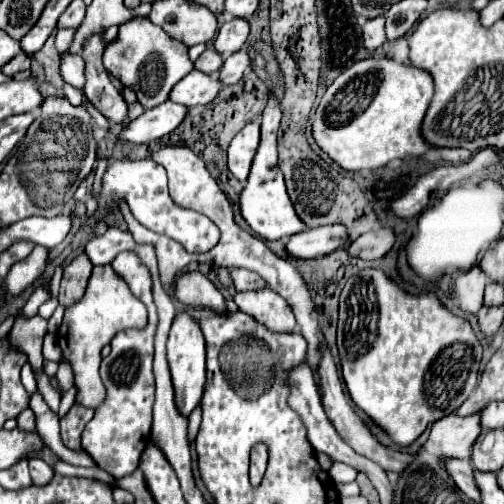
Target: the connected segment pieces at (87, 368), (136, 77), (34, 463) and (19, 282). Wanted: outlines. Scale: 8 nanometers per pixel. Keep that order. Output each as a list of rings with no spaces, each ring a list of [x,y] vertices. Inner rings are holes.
[[[110,264],[106,266],[96,266],[92,270],[92,276],[90,276],[90,282],[88,282],[88,290],[84,294],[84,298],[80,302],[76,302],[74,306],[66,308],[66,314],[64,314],[64,322],[62,326],[58,328],[58,346],[62,350],[62,362],[68,362],[72,366],[72,372],[74,372],[74,386],[76,386],[76,404],[80,406],[86,406],[86,408],[96,408],[100,402],[104,402],[106,398],[106,390],[104,390],[104,384],[102,384],[102,378],[98,374],[98,368],[100,368],[100,350],[124,328],[144,328],[146,326],[146,306],[134,296],[130,294],[128,290],[128,284],[112,270]]]
[[[134,18],[120,26],[116,42],[110,42],[104,50],[104,68],[112,78],[134,90],[140,104],[150,110],[168,100],[170,90],[188,72],[192,72],[192,60],[188,58],[188,46],[170,38],[160,26],[154,26],[148,18]]]
[[[30,458],[30,476],[32,476],[32,480],[34,480],[34,484],[38,484],[38,486],[44,486],[44,484],[48,484],[50,480],[52,480],[52,476],[54,476],[54,470],[42,460],[42,458]]]
[[[36,246],[28,258],[24,258],[12,266],[12,270],[6,274],[2,286],[12,296],[18,296],[26,286],[30,286],[44,272],[46,262],[48,262],[48,248]]]

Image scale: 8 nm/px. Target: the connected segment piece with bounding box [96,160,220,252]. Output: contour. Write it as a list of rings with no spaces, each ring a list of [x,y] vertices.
[[[116,160],[110,162],[106,174],[104,174],[104,186],[100,196],[96,200],[104,200],[108,204],[110,212],[118,206],[118,198],[126,198],[132,214],[136,220],[140,220],[146,228],[166,234],[174,240],[178,240],[188,252],[206,252],[216,246],[220,232],[218,228],[202,214],[196,214],[194,210],[184,210],[182,206],[176,206],[168,194],[166,184],[166,170],[150,160]]]

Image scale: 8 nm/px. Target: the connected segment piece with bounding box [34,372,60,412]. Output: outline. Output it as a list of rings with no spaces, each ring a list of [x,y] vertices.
[[[34,372],[34,378],[36,378],[38,390],[40,390],[40,394],[46,398],[46,404],[50,406],[50,410],[58,412],[58,406],[60,406],[60,394],[58,394],[58,390],[52,386],[50,378],[48,378],[44,372]]]

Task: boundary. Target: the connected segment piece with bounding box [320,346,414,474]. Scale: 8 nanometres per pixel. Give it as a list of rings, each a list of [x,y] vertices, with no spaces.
[[[326,346],[322,348],[320,386],[322,386],[322,392],[324,392],[324,394],[322,394],[322,404],[324,404],[324,410],[326,410],[328,418],[330,418],[330,422],[336,426],[336,432],[340,434],[340,438],[342,438],[348,446],[352,446],[358,454],[364,454],[366,458],[370,458],[370,460],[374,460],[376,464],[380,464],[384,470],[392,470],[392,472],[398,472],[398,474],[414,460],[414,456],[410,456],[410,454],[392,452],[392,450],[388,450],[388,448],[384,448],[382,444],[376,442],[376,438],[370,434],[370,430],[364,426],[364,422],[356,416],[354,408],[350,406],[348,398],[344,396],[344,388],[342,388],[342,382],[340,382],[340,378],[338,378],[336,364],[334,364],[334,360],[332,360],[332,356],[330,356],[330,350],[328,350]]]

